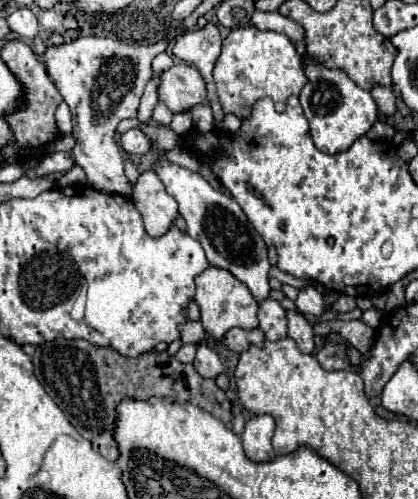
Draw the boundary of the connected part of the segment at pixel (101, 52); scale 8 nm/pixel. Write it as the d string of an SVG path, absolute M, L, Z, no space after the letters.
M176 31L166 41L146 47L132 47L128 43L104 37L80 37L72 43L64 43L60 47L52 45L46 49L46 71L72 111L72 137L76 141L72 149L74 161L84 169L88 185L96 191L116 193L124 197L132 195L132 185L122 167L122 151L116 141L116 127L122 119L136 115L140 95L152 77L152 59L158 53L166 51L170 41L174 41L178 33L180 31Z

